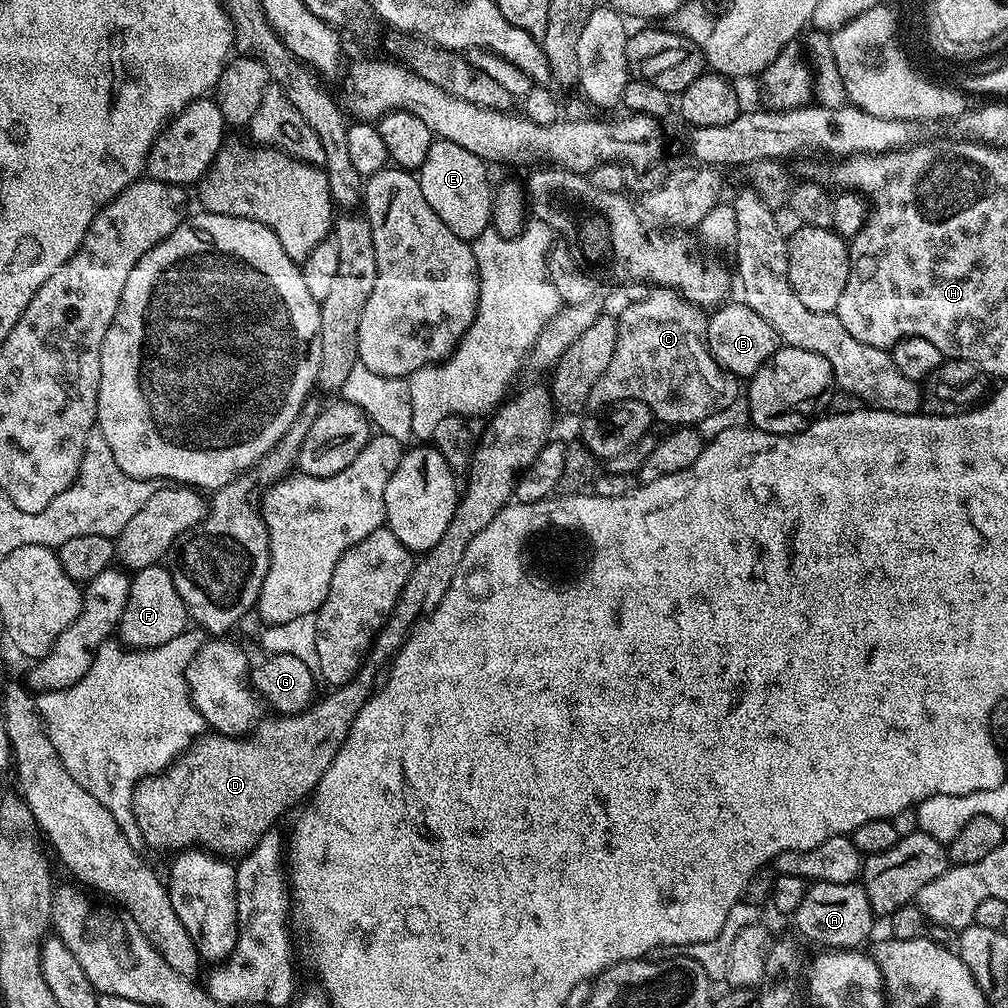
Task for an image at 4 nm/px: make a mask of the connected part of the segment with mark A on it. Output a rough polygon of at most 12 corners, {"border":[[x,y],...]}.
{"border":[[860,882],[813,883],[794,917],[824,950],[856,950],[874,913]]}

